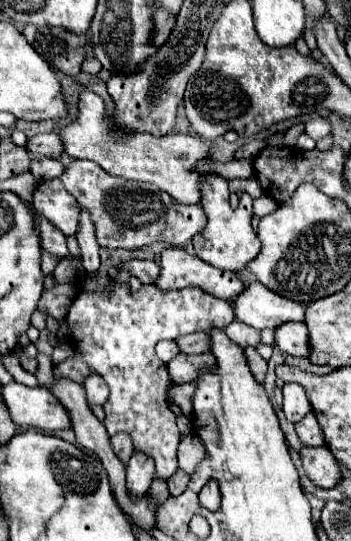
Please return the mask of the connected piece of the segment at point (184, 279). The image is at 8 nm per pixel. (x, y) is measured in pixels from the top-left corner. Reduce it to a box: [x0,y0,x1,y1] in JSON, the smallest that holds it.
[155,246,245,300]

